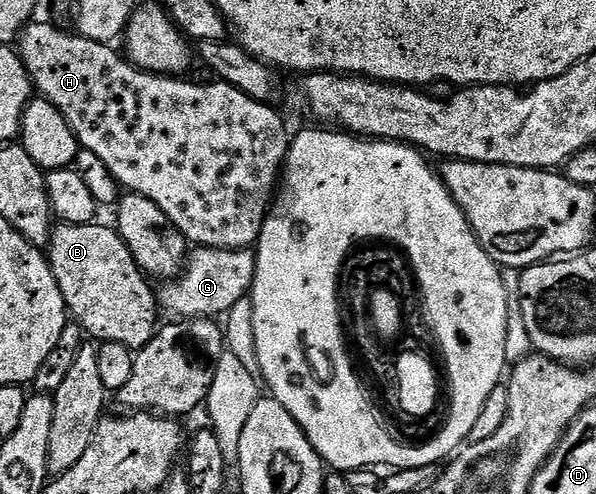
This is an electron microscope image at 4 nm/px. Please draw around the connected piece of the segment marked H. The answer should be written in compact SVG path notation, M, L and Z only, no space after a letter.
M34 20L25 27L19 39L19 53L21 61L25 63L36 93L46 98L59 112L63 112L65 119L71 124L75 136L81 142L86 151L90 150L119 181L126 187L126 191L147 196L147 200L155 200L167 216L171 216L171 222L175 224L188 241L195 246L208 249L246 249L252 247L262 232L265 217L275 202L275 195L279 190L279 179L283 174L285 158L289 154L291 134L285 131L285 122L272 109L272 105L255 100L244 94L239 88L229 86L220 80L209 80L206 86L200 86L197 82L184 82L181 76L166 76L163 74L151 74L148 70L141 70L129 61L128 57L116 54L112 45L104 42L96 42L90 38L81 37L80 33L68 34L49 22Z

